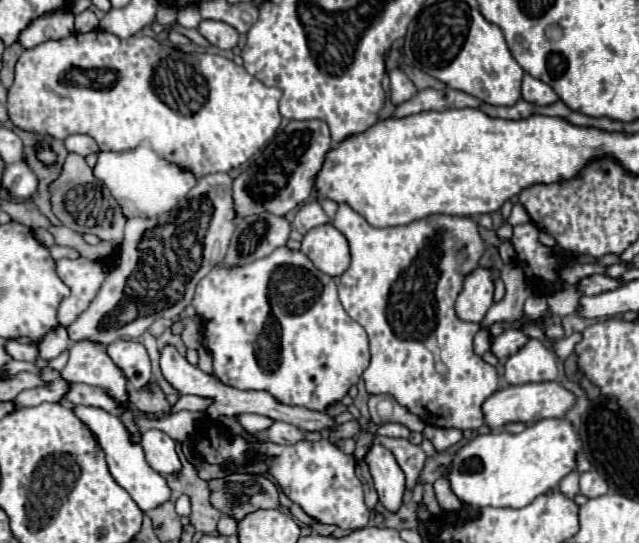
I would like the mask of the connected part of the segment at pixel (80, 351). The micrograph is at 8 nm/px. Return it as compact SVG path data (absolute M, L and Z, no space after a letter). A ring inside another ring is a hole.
M76 341L76 343L72 343L70 345L70 359L68 359L68 365L62 371L62 377L68 379L70 383L86 383L86 385L92 385L92 387L102 387L124 409L122 415L120 415L120 421L124 421L124 427L130 433L130 441L140 443L140 429L136 425L136 415L130 409L130 401L128 401L128 387L126 387L128 379L124 377L124 373L120 373L120 367L108 357L106 345L100 345L96 341Z

